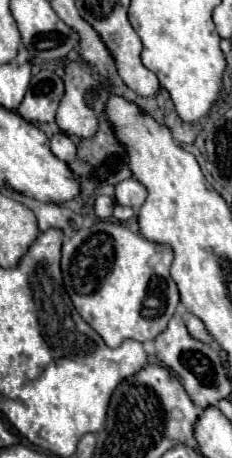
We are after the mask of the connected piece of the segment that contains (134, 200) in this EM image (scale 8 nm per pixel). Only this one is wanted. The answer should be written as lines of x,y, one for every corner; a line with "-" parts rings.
129,178
129,180
123,180
121,184
117,184
115,198
117,198
119,204
131,206
137,212
141,208
141,204
145,202
145,198
147,198
147,190
139,180

